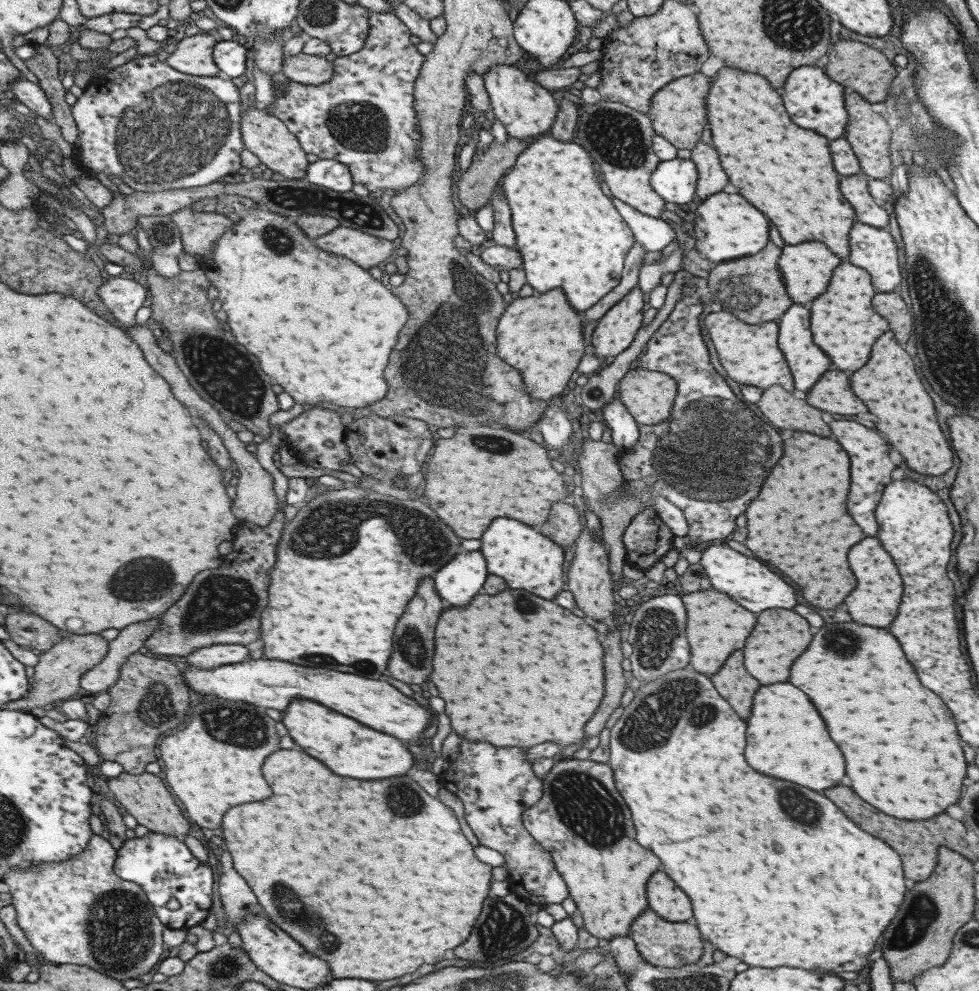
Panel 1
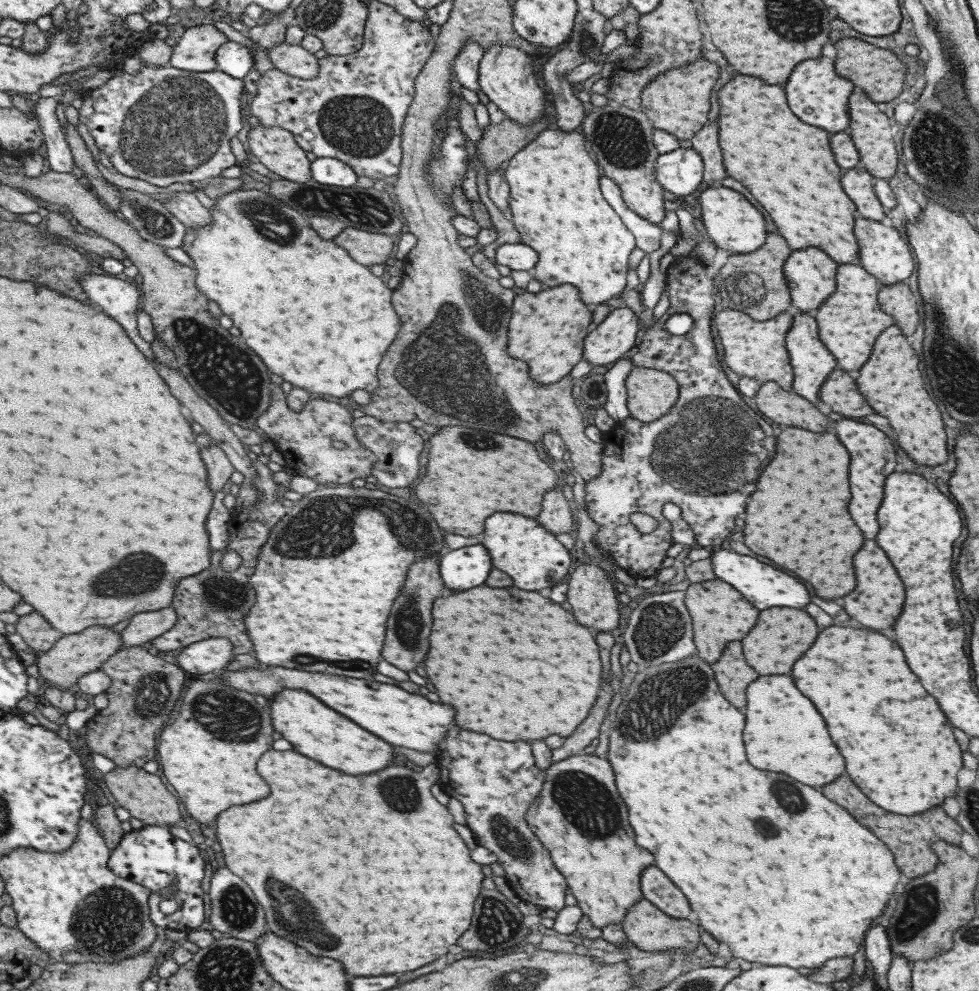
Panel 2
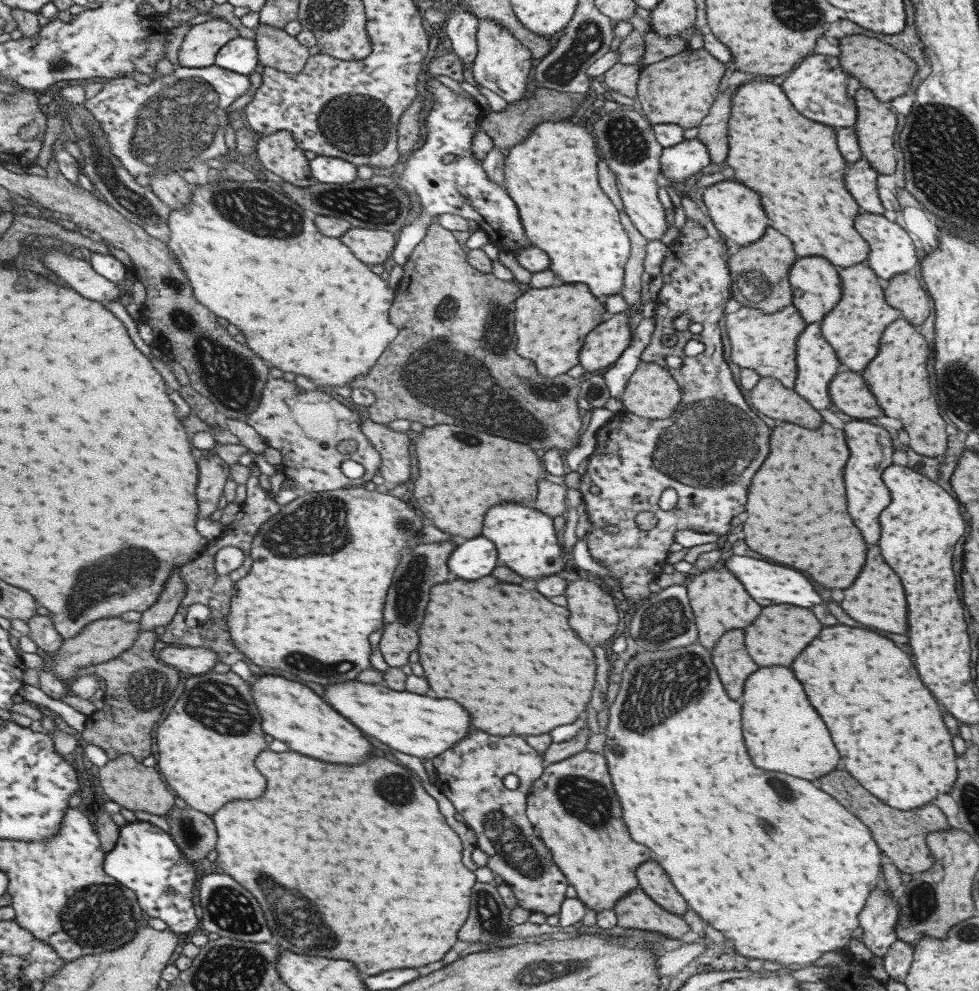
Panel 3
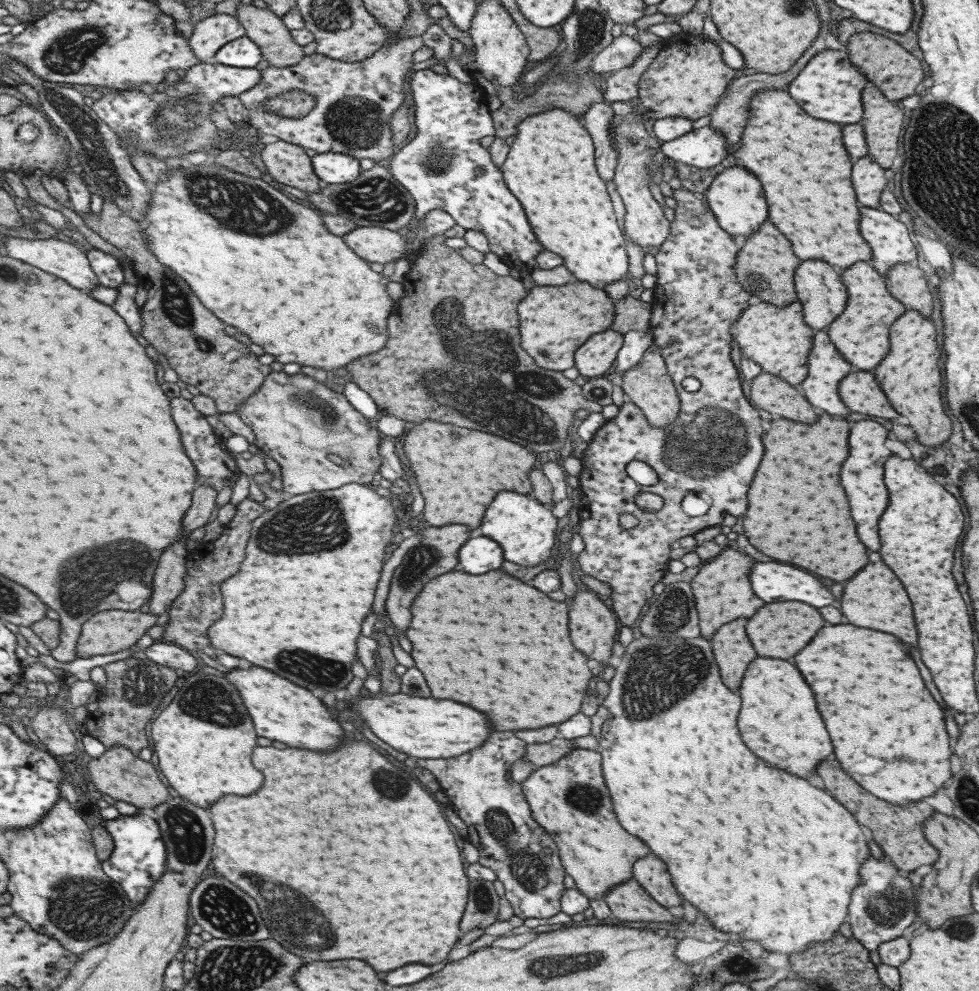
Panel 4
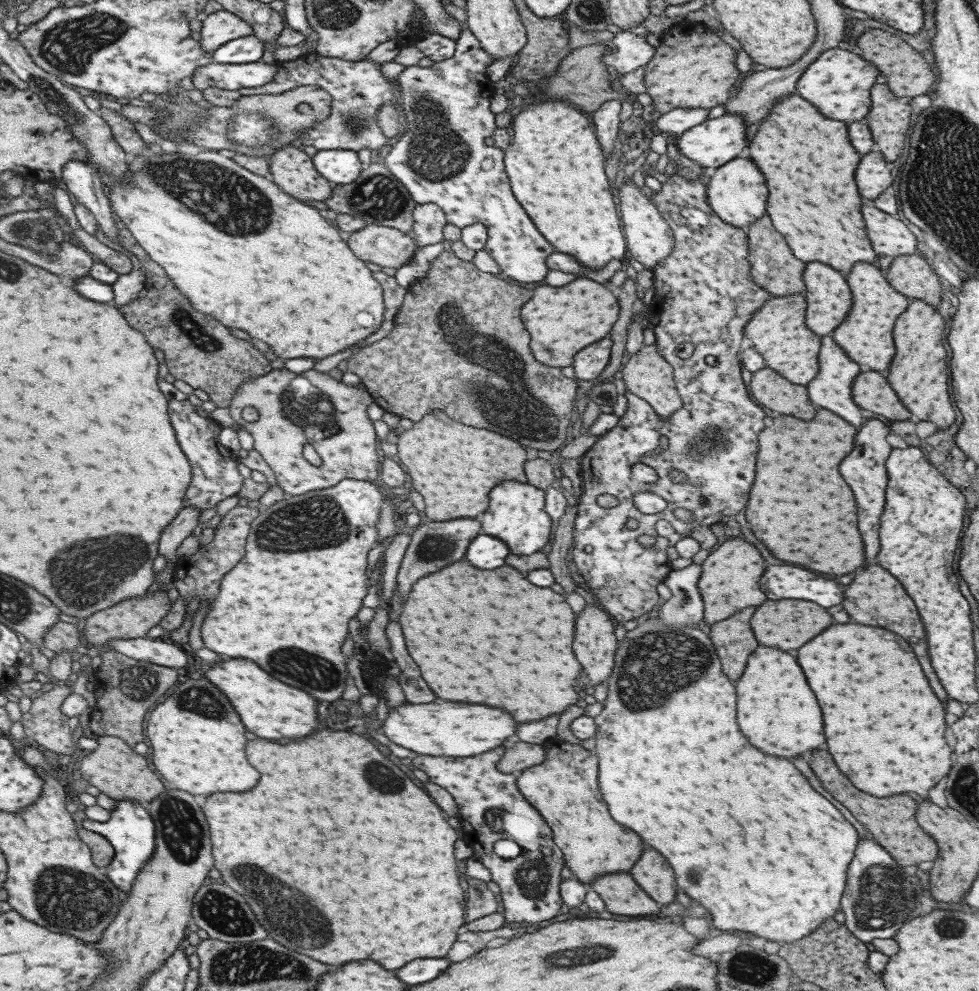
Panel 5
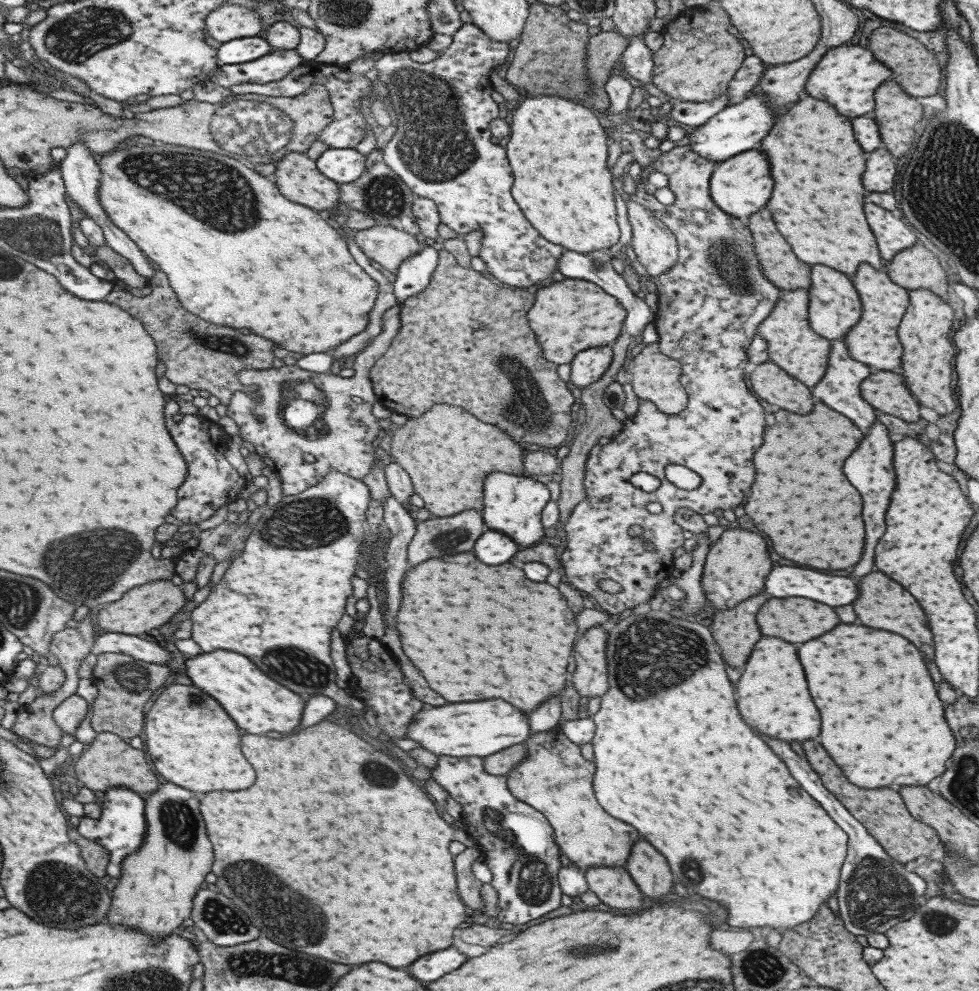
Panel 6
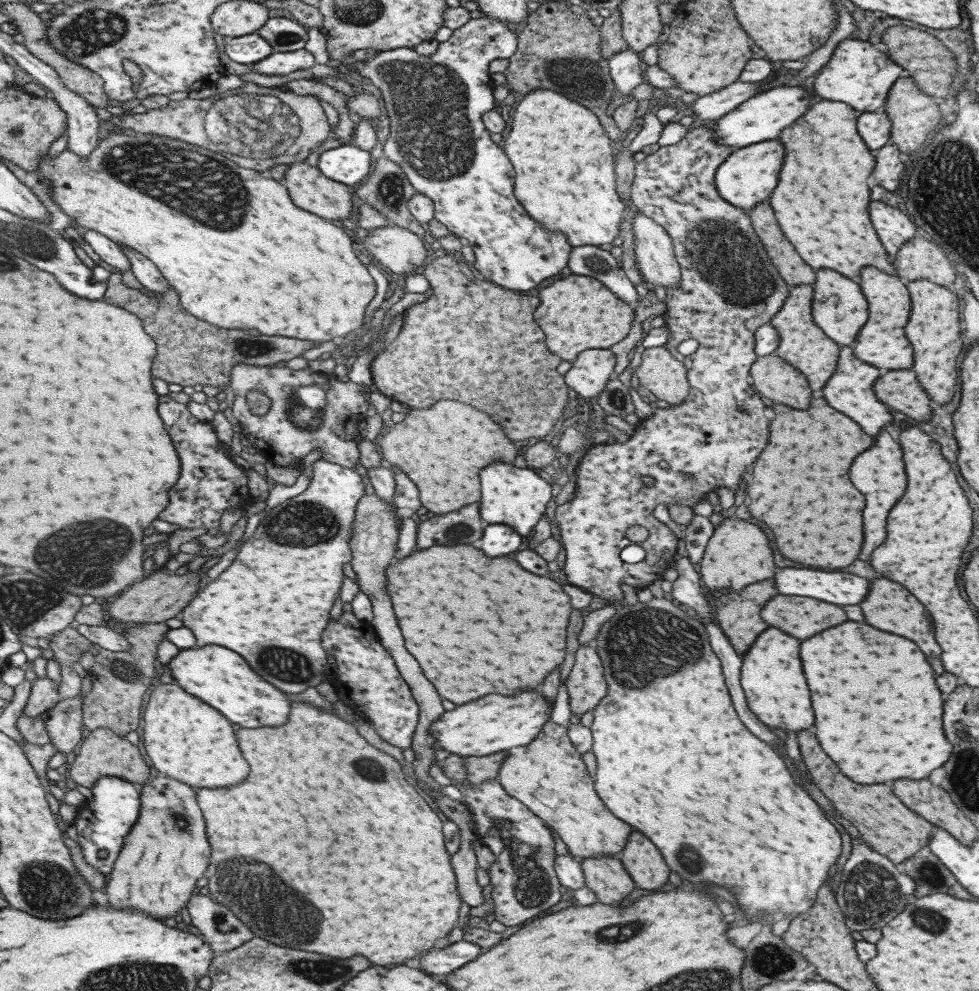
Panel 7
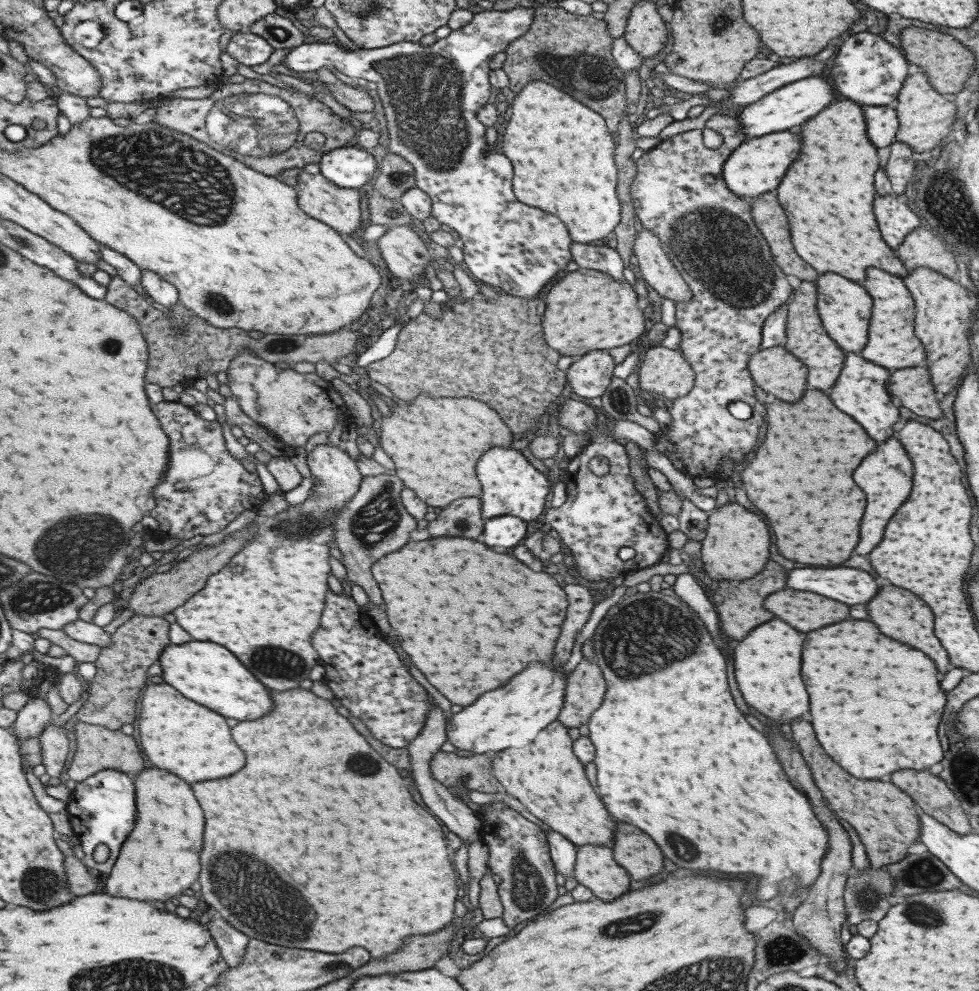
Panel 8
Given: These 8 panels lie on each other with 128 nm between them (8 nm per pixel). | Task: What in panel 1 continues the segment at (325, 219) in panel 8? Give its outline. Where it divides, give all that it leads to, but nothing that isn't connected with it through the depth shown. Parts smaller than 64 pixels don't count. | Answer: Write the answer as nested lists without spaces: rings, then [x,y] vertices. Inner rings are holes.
[[[255,105],[247,108],[239,121],[239,132],[243,146],[258,157],[261,164],[265,164],[272,172],[277,172],[288,179],[303,179],[307,170],[308,162],[297,139],[280,122],[277,117],[263,109],[263,106]]]

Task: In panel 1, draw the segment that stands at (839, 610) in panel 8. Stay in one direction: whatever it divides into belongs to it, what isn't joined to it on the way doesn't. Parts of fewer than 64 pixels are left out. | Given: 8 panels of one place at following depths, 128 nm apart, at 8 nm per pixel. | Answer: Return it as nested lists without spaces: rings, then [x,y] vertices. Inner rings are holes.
[[[775,608],[761,612],[761,616],[757,614],[757,624],[753,632],[747,636],[747,642],[743,648],[743,666],[761,686],[775,684],[775,682],[787,682],[789,666],[807,648],[809,642],[811,642],[809,626],[795,612],[775,610]]]

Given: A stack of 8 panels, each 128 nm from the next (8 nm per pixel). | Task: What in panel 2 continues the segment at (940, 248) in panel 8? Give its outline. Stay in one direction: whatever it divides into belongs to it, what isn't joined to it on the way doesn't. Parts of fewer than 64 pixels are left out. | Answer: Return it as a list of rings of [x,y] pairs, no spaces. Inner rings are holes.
[[[907,282],[883,286],[877,292],[877,304],[893,318],[893,324],[903,332],[903,336],[913,334],[917,322],[920,321],[917,310],[921,307],[921,298],[919,294],[909,292]]]

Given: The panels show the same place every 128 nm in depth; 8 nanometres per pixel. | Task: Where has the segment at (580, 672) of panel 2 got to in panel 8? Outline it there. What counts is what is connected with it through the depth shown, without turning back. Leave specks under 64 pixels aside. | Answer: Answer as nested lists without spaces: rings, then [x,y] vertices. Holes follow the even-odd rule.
[[[435,538],[417,542],[413,548],[403,546],[401,550],[377,560],[370,571],[381,590],[385,614],[389,626],[395,630],[399,646],[409,654],[425,680],[453,704],[467,706],[479,694],[503,686],[529,662],[551,660],[568,602],[564,590],[545,572],[531,572],[515,558],[497,554],[483,544],[465,538]],[[473,584],[477,586],[471,588]],[[505,622],[513,622],[515,630],[509,630],[511,626],[505,626]],[[477,656],[487,656],[491,670],[485,670],[485,674],[479,670],[477,674],[471,660]]]

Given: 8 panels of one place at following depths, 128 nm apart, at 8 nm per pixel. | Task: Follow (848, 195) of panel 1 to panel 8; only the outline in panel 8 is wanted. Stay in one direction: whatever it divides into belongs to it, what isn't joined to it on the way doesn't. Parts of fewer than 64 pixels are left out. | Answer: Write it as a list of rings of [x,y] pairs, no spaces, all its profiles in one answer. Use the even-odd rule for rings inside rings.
[[[894,140],[893,144],[889,146],[889,156],[885,160],[883,170],[891,180],[891,190],[895,194],[901,194],[901,198],[903,198],[903,192],[911,177],[911,172],[917,166],[916,162],[918,162],[916,155],[907,144]]]

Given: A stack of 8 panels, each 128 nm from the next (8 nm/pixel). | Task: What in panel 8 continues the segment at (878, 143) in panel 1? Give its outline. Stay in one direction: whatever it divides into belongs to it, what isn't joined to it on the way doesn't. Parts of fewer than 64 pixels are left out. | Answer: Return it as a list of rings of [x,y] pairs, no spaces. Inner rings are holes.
[[[913,73],[903,80],[896,100],[897,106],[894,110],[899,122],[895,133],[897,142],[907,144],[915,155],[929,151],[934,146],[940,146],[943,143],[956,115],[956,106],[952,97],[947,97],[931,88],[925,74]]]

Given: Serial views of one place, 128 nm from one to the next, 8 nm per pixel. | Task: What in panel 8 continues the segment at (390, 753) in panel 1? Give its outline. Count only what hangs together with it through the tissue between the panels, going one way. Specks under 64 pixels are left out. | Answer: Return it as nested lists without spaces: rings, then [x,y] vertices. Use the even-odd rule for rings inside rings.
[[[187,642],[177,646],[167,644],[159,654],[163,682],[179,691],[181,695],[213,712],[233,720],[257,720],[271,708],[270,692],[259,680],[247,672],[247,668],[225,648],[211,642]]]

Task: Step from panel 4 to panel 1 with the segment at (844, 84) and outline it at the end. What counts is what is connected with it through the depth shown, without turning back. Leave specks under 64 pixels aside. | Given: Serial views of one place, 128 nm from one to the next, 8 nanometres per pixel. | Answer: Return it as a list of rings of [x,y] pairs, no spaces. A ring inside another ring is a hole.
[[[803,66],[803,68],[795,68],[783,88],[781,88],[781,100],[783,100],[783,108],[787,112],[787,116],[791,118],[793,124],[797,124],[799,128],[807,128],[813,132],[819,132],[821,136],[825,136],[827,140],[835,140],[837,136],[843,134],[843,126],[847,120],[846,110],[844,108],[845,88],[841,84],[837,84],[834,80],[829,80],[821,68],[815,66]]]

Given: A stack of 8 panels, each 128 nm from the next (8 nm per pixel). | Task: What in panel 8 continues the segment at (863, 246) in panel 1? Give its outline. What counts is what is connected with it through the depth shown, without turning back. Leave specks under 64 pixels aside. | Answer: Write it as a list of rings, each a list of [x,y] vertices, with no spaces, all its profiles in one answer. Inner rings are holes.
[[[881,196],[873,200],[873,214],[883,242],[889,248],[897,248],[907,232],[920,226],[921,220],[909,204],[897,202],[893,196]]]

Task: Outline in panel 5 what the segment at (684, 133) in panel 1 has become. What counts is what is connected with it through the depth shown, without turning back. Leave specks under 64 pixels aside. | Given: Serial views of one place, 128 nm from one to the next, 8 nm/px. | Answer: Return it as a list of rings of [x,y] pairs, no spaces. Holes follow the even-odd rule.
[[[692,19],[680,20],[662,32],[654,54],[643,67],[645,92],[651,98],[651,106],[657,114],[675,108],[705,108],[723,105],[730,88],[740,79],[733,64],[735,50],[723,44],[705,24],[693,23]]]

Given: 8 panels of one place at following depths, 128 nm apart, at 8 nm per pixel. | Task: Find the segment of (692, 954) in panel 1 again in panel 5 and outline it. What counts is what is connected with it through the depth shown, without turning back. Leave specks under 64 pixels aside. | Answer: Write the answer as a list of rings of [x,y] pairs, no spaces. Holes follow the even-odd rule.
[[[629,874],[599,876],[589,885],[611,915],[641,918],[658,914],[661,908],[633,880]]]

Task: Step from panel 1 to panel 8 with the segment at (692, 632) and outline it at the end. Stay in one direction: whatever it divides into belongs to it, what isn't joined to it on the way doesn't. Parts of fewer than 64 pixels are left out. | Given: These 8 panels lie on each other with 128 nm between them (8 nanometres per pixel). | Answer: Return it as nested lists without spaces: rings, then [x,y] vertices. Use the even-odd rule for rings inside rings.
[[[737,504],[713,508],[707,516],[705,537],[700,542],[700,569],[711,580],[745,580],[763,570],[769,558],[769,532],[759,516]]]

